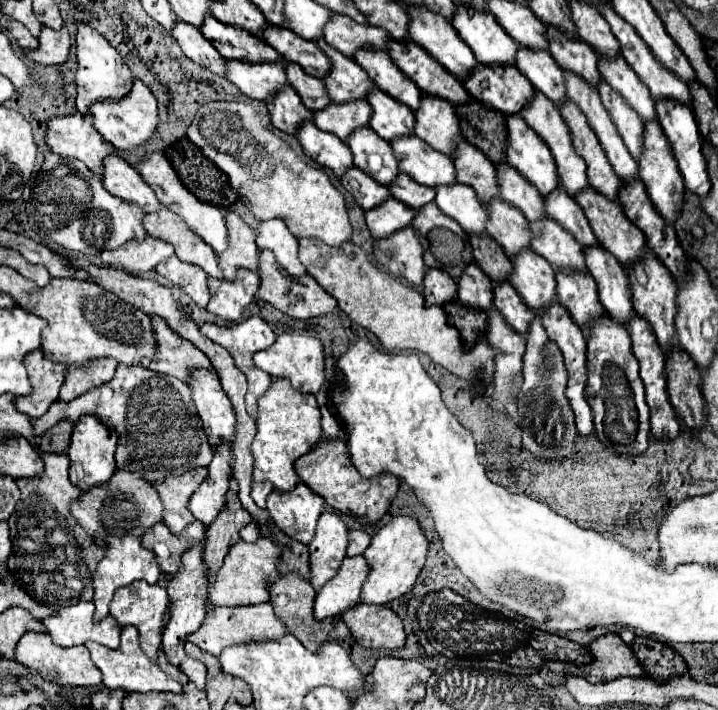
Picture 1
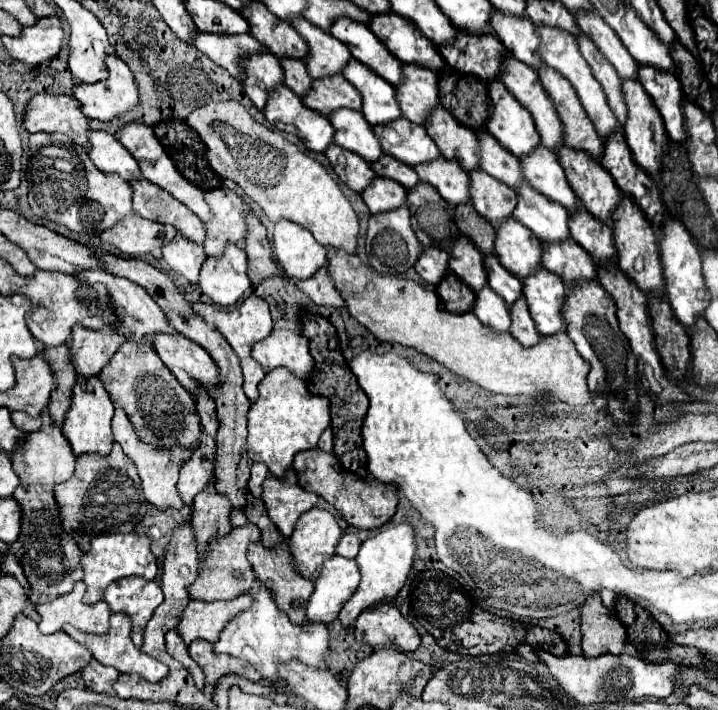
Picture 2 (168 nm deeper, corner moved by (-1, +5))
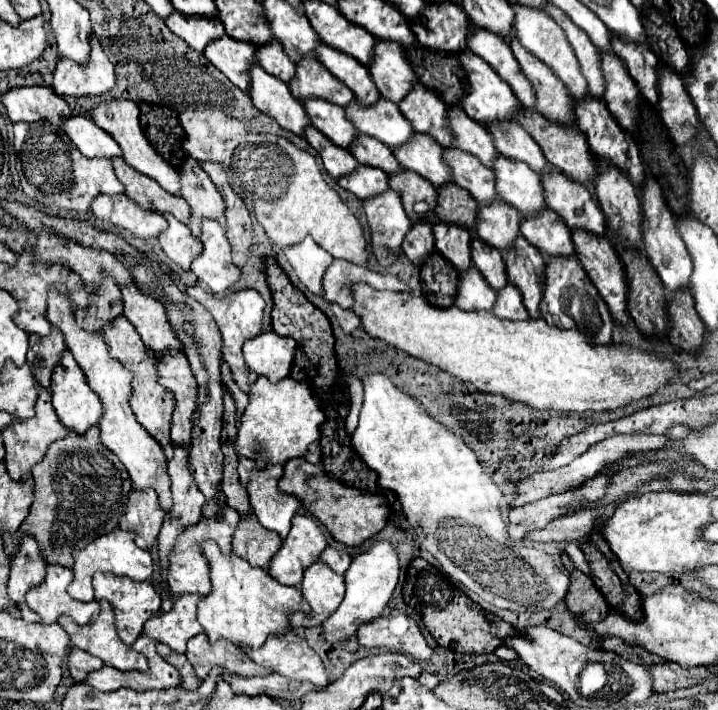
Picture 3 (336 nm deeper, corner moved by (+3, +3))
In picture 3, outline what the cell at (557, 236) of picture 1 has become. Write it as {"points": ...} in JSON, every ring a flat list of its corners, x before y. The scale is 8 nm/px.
{"points":[[498,153,492,171,498,197,516,207,522,215,536,215,546,207,542,181,538,173,532,171,528,165]]}

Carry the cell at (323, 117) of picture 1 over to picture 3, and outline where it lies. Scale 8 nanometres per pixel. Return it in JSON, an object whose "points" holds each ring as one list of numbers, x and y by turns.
{"points":[[302,57,300,63,296,63,296,75,288,83,292,95,296,99,308,99,308,97,320,97,334,105,348,105,354,95,344,83,340,83,320,61,314,57]]}

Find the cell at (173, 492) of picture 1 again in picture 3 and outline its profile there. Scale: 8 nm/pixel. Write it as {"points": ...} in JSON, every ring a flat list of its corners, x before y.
{"points":[[52,285,50,291,48,291,48,321,62,329,66,347,72,351,72,355,80,363,80,367,82,367,82,371,84,371,84,375,88,379,88,385,92,387,92,391,102,401,104,413,102,413,102,417,98,421,100,441,124,463,124,467,130,473,134,489,152,487,158,493,160,507,168,511,172,507,172,495,170,495,170,475,166,471,164,451,160,449,156,439,152,439,148,435,148,431,142,429,142,425,136,421,136,417,134,417,134,413,132,413,132,409,128,405,128,399,132,395,132,385,130,385,132,383,132,373,120,361,110,357,108,343,104,341,104,333,86,331,86,329,80,329,76,325,72,303,66,297,66,287,64,285]]}

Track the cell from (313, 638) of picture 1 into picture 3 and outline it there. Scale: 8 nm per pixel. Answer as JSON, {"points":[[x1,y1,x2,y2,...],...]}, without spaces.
{"points":[[254,513,240,517,240,523,232,539,232,551,244,557,250,565,266,569,274,553,280,549,280,545,280,535,276,531,264,529,260,521,254,517]]}

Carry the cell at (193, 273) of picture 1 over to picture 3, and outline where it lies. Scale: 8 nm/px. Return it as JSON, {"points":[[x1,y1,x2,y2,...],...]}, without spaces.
{"points":[[170,213,164,215,164,217,168,219,168,229,160,233,158,241,160,241,162,249,164,249,164,253,174,263,178,263,182,269,190,269,190,263,198,257,198,253,202,249,202,243,176,217,172,217]]}

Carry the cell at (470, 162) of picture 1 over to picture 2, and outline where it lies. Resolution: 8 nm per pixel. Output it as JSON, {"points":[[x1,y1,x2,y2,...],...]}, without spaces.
{"points":[[436,111,432,115,432,123,426,127,428,135,436,141,440,153,446,159,456,159,460,167,468,173,480,169,480,153,478,153,478,137,474,131,460,127,450,111]]}

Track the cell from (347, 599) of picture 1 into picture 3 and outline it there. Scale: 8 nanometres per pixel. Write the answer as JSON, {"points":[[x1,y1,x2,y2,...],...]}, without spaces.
{"points":[[316,561,304,571,300,583,304,599,310,605,310,615,298,613,292,617,292,627,302,629,310,625,322,625,342,603,344,597,344,577,328,569,322,561]]}

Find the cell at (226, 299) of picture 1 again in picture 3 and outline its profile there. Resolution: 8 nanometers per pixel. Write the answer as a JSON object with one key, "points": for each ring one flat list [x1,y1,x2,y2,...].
{"points":[[204,219,200,241,204,249,192,261,192,271,212,293,222,293,240,277,240,269,230,257,230,243,224,235,224,227,214,219]]}

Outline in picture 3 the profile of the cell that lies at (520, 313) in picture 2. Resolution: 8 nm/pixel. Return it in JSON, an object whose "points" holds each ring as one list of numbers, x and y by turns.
{"points":[[508,283,496,293,496,303,492,307,492,313,500,319,510,319,510,321,524,321,530,317,522,303,520,291,512,283]]}

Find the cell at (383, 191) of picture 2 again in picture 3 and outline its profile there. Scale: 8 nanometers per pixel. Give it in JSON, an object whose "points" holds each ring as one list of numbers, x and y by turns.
{"points":[[358,165,352,173,338,177,336,183,342,189,348,189,358,199,380,195,388,189,388,175,382,169,374,169,370,165]]}

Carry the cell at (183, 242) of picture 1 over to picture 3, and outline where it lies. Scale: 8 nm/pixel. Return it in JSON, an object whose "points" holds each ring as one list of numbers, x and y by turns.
{"points":[[114,157,112,165,116,171,116,177,126,187,126,195,132,197,138,205,142,205,144,209,158,211,158,213,172,213,178,221,188,223,190,207,182,197,166,193,154,179,138,173,130,165,126,165,122,157]]}

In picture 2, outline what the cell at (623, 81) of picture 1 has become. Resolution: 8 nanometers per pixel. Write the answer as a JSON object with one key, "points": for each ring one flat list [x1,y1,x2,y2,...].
{"points":[[596,11,576,15,576,23,592,39,598,51,610,61,620,79,638,79,638,63,632,59,614,29,608,27]]}

